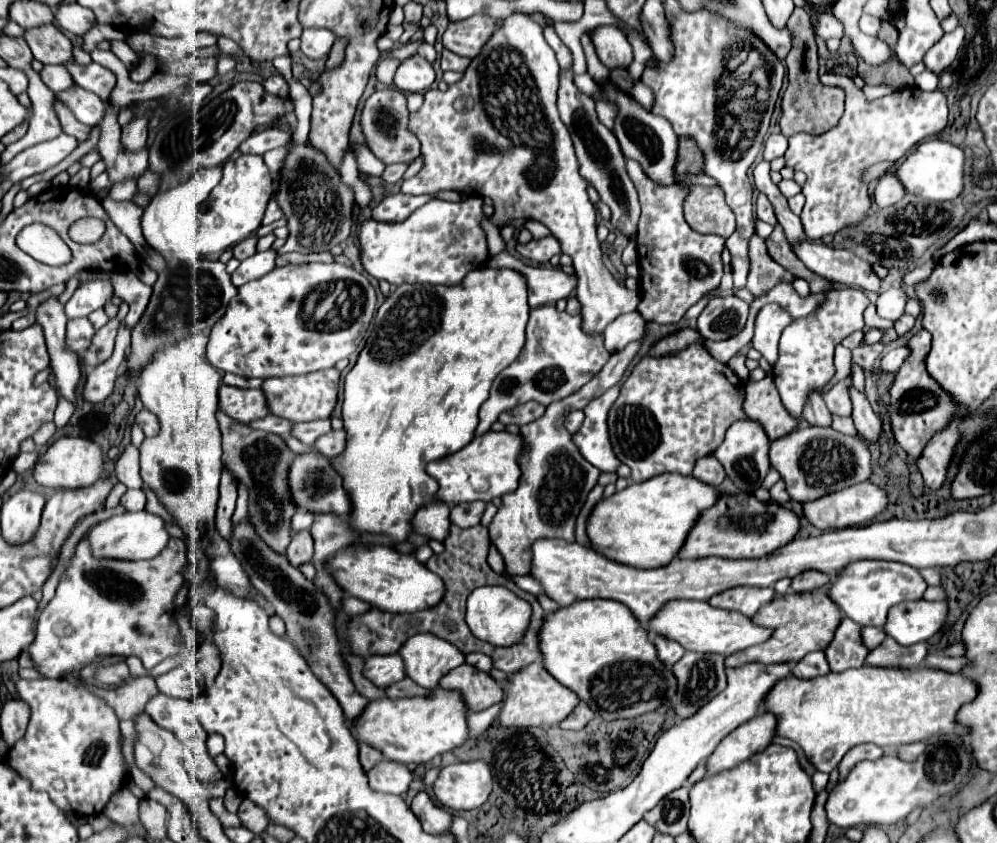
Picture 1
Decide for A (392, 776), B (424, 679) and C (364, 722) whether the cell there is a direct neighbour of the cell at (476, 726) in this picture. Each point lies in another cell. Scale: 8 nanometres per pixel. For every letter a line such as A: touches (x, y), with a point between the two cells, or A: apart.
A: apart
B: apart
C: touches (468, 724)

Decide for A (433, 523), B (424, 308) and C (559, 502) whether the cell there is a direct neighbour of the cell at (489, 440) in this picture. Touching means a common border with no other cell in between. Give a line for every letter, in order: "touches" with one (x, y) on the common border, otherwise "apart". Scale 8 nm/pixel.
A: touches (443, 502)
B: touches (441, 458)
C: touches (519, 466)

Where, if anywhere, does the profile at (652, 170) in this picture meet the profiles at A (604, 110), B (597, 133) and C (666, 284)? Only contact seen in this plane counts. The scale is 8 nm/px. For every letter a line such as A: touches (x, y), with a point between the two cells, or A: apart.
A: touches (617, 107)
B: touches (619, 144)
C: touches (647, 174)

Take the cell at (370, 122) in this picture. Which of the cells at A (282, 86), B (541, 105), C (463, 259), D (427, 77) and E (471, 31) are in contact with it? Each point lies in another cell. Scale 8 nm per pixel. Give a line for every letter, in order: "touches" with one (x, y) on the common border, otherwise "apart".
A: apart
B: touches (413, 133)
C: apart
D: touches (399, 89)
E: apart

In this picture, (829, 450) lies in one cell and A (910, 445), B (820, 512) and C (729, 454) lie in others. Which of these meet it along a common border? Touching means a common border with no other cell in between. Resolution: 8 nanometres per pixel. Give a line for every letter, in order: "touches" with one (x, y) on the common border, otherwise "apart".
A: apart
B: touches (834, 491)
C: touches (768, 454)

